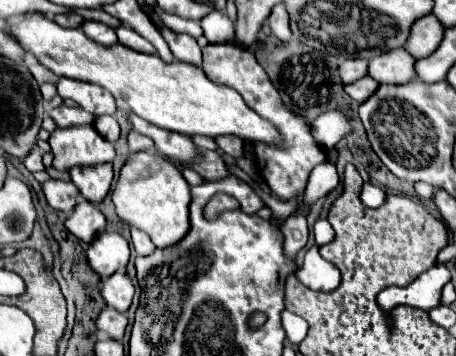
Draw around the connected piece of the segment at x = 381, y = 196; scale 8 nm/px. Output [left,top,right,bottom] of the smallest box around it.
[360,182,386,208]

